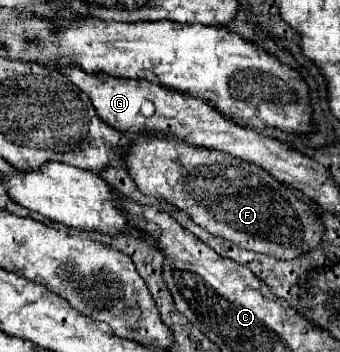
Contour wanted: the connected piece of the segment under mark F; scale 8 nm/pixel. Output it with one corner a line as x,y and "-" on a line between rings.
150,135
148,141
146,137
134,139
122,161
142,193
170,201
188,213
202,229
250,251
292,261
300,251
306,253
314,249
324,233
324,225
314,215
314,209
304,203
294,189
262,167
228,153
188,145
176,137
162,139

